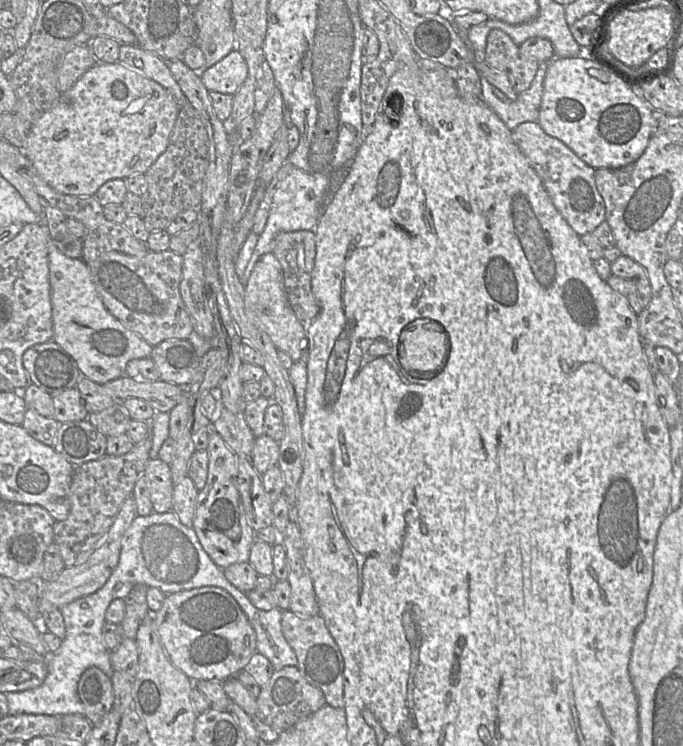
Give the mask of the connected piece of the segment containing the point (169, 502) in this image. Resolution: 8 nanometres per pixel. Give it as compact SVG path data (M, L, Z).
M150 459L143 476L147 482L154 513L172 511L175 483L169 464L160 459Z

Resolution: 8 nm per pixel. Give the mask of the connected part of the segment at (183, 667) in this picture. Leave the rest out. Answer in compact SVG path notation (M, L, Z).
M206 586L165 596L162 607L152 618L159 640L171 663L191 680L224 682L240 671L257 652L256 631L237 601L224 589Z

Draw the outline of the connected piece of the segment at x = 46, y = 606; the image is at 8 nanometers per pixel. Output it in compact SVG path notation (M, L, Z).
M129 496L122 503L102 545L85 561L76 566L65 568L55 580L44 585L39 602L40 614L41 611L60 610L63 606L79 598L91 595L104 586L118 564L122 538L137 516L136 502L132 496Z

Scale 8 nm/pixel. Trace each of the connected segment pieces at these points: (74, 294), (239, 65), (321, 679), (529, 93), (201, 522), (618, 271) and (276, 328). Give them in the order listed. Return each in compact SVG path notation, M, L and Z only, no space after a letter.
M49 236L49 280L53 321L52 340L60 345L77 363L84 377L98 384L106 384L125 375L125 368L133 359L150 357L152 346L137 333L120 323L103 305L92 282L88 265L82 259L62 254Z
M233 50L223 59L200 72L200 78L209 91L234 95L248 76L244 57Z
M286 609L282 614L281 625L285 639L296 654L297 668L301 675L309 684L323 692L327 705L344 708L344 661L324 618L320 614L313 617L302 617Z
M549 62L540 63L530 87L511 102L501 101L491 89L488 81L481 77L482 101L510 131L521 123L537 122L548 66Z
M214 430L209 434L207 453L208 476L204 488L198 493L192 529L212 561L224 569L235 563L249 562L255 531L248 523L237 488L238 456Z
M623 254L610 264L613 275L634 283L639 300L646 308L651 301L652 290L645 268Z
M273 252L258 260L244 291L250 319L269 337L276 350L287 353L294 362L304 361L308 348L307 328L298 321L289 305L281 265Z

